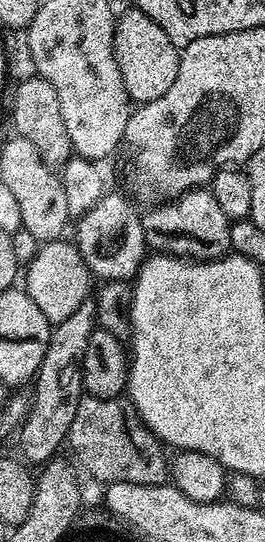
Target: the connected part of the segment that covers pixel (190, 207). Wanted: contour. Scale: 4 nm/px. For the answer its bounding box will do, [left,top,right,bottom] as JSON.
[142,189,231,259]

